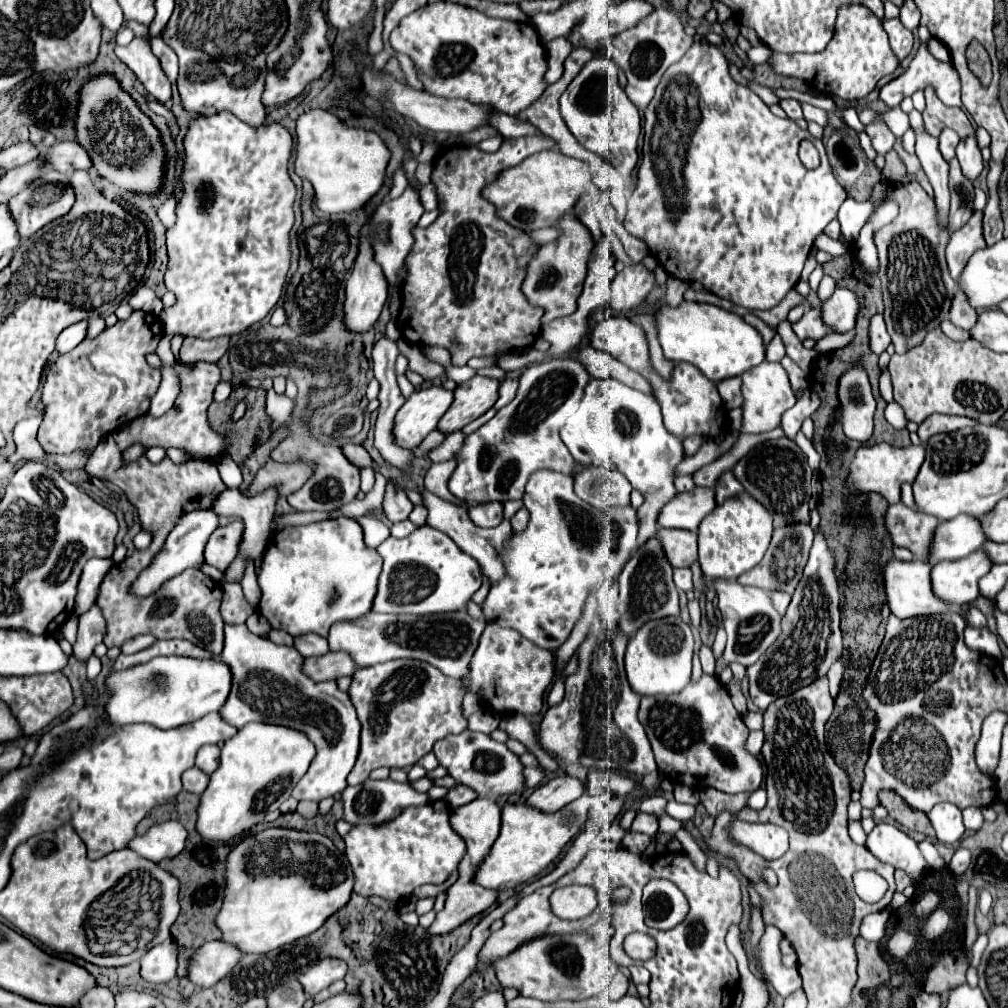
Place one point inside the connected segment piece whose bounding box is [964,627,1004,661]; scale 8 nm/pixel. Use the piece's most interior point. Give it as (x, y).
(981, 640)

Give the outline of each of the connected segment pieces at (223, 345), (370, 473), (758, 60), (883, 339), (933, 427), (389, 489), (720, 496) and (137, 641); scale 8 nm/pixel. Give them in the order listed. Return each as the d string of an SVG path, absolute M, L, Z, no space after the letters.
M218 337L212 341L192 341L192 345L182 345L180 357L194 357L194 361L218 363L218 359L228 351L230 337Z
M362 467L362 469L360 469L360 477L360 490L368 493L375 484L374 469L372 469L372 467Z
M764 44L752 47L747 52L747 57L750 63L757 65L765 63L770 57L772 51Z
M874 315L870 319L870 347L876 355L880 355L882 351L886 351L886 347L890 345L890 335L886 331L886 323L882 315Z
M932 415L928 417L924 423L920 423L918 427L918 437L922 441L928 441L932 435L936 433L950 433L956 431L960 427L968 427L974 425L972 419L968 417L956 417L956 415Z
M388 483L386 485L386 497L384 497L384 515L386 515L386 519L390 523L406 521L410 511L412 511L412 503L406 497L406 493L402 489L398 489L396 485Z
M726 471L716 483L716 503L722 505L726 499L732 499L732 497L736 497L740 493L744 493L744 487L738 485L732 471Z
M140 635L140 637L134 637L134 639L126 641L126 643L122 645L122 653L124 653L124 655L132 655L132 653L138 653L138 651L142 651L142 649L148 649L148 647L154 645L154 643L156 643L156 637L154 637L154 635Z

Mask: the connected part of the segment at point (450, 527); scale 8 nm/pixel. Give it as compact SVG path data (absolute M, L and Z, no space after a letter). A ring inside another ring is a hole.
M422 489L420 495L422 495L422 501L424 501L424 507L428 509L426 525L430 525L430 527L434 527L434 529L440 529L442 533L448 533L448 537L452 537L452 541L456 541L456 545L458 545L464 553L472 555L472 557L480 563L484 575L488 575L490 581L496 583L496 581L504 575L504 567L502 567L502 561L500 561L500 551L502 551L504 541L506 541L508 535L512 533L510 521L502 521L498 527L492 527L492 529L480 529L480 527L476 527L476 525L470 521L466 507L454 505L454 503L450 503L450 501L446 501L446 499L442 499L442 497L434 495L434 493L430 493L428 489Z

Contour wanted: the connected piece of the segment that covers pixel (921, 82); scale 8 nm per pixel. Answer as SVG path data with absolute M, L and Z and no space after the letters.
M926 41L926 43L920 45L920 49L918 49L916 57L912 59L908 71L902 73L900 77L888 81L888 83L880 89L880 99L882 99L888 107L898 107L904 97L910 97L910 95L914 95L916 91L920 91L920 89L924 89L924 87L928 87L928 85L932 85L932 87L936 89L936 93L938 93L938 97L940 97L944 105L962 107L961 82L958 73L956 73L956 69L954 69L954 65L952 65L950 61L938 61L938 59L928 51L928 41Z

